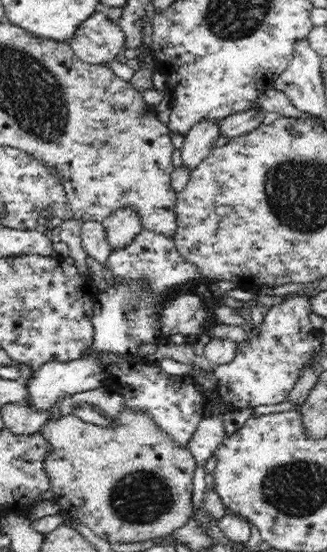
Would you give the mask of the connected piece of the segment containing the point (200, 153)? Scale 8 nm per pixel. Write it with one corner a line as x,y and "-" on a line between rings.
204,118
185,135
183,146
179,149
182,156
182,166
192,171
208,157
216,140
220,137
220,124
214,118

